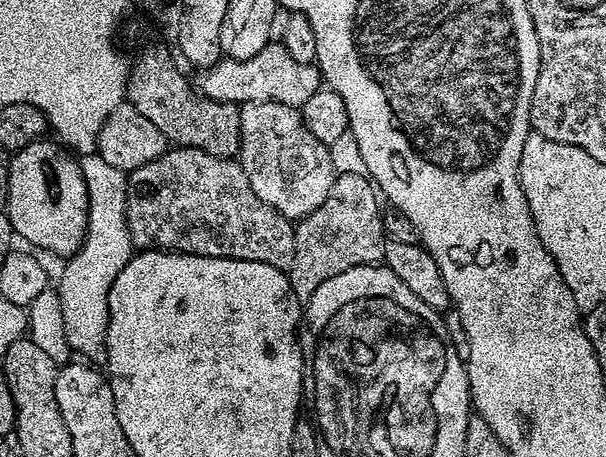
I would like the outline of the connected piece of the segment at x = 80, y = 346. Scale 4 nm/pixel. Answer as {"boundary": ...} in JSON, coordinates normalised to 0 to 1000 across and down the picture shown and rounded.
{"boundary":[[[140,337],[132,344],[134,379],[144,398],[144,433],[147,466],[144,468],[144,503],[134,532],[134,545],[122,560],[106,571],[107,589],[101,595],[101,615],[92,615],[91,635],[97,643],[97,661],[104,670],[104,722],[111,722],[111,748],[122,772],[127,770],[135,790],[160,801],[173,786],[173,733],[180,702],[180,646],[190,608],[196,608],[196,591],[210,582],[210,573],[223,556],[216,512],[210,495],[210,379],[170,354],[158,337]]]}

